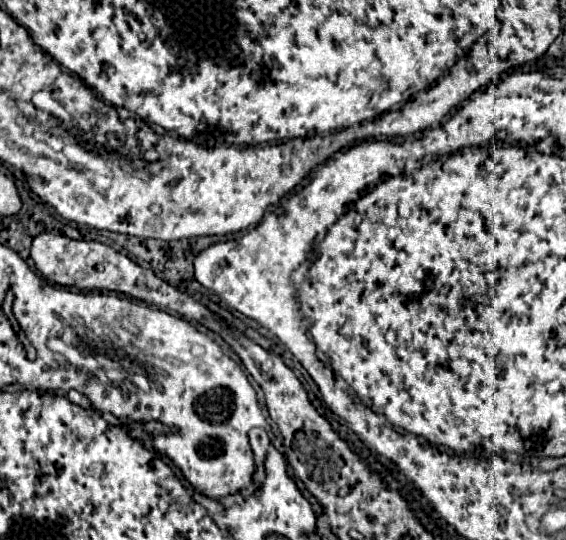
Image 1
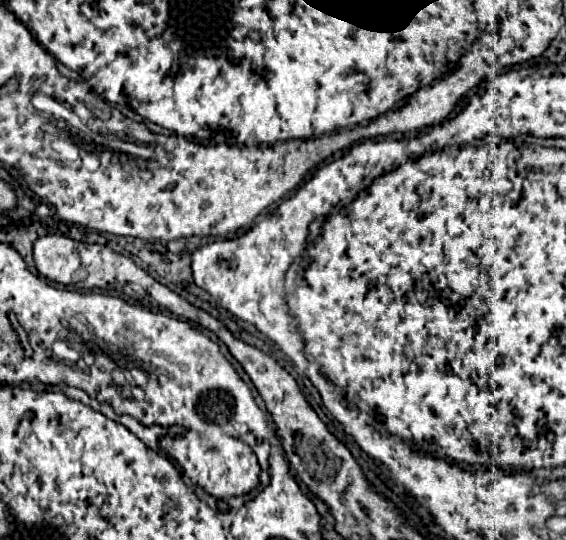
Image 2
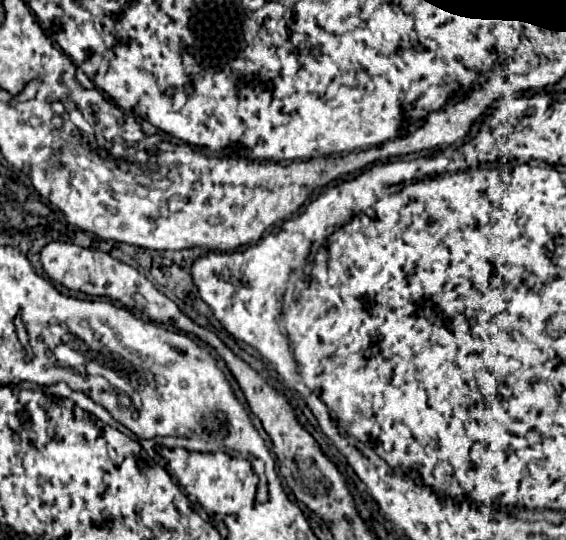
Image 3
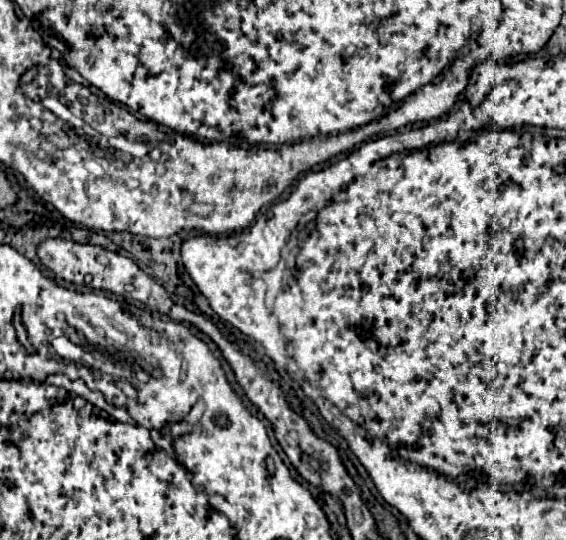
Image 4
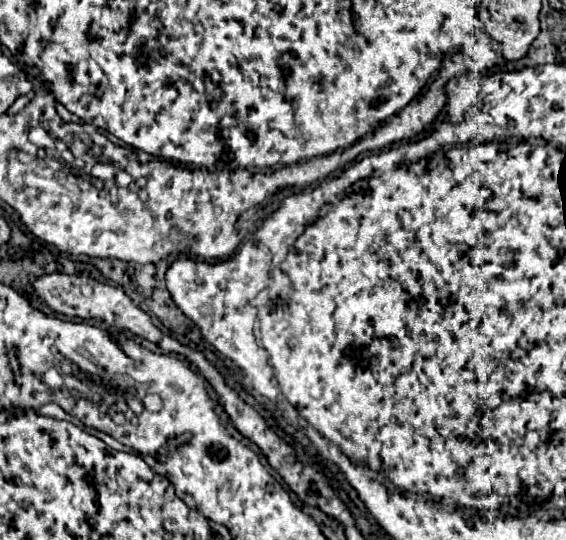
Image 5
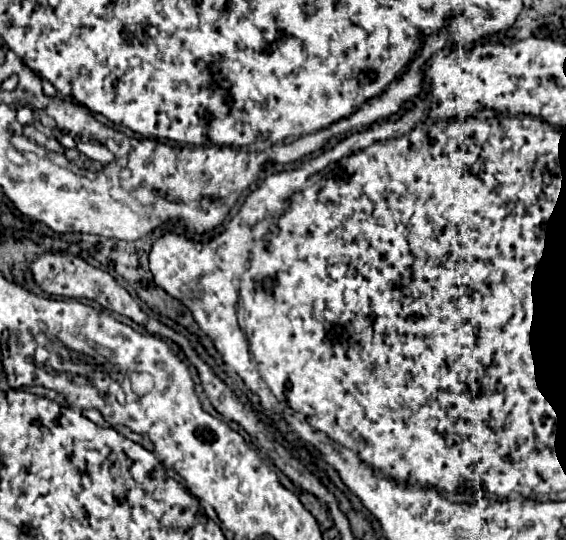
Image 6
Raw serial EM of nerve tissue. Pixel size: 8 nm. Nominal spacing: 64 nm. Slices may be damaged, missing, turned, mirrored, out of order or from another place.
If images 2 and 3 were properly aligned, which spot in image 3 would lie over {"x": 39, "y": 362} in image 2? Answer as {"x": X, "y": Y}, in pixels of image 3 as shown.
{"x": 40, "y": 367}

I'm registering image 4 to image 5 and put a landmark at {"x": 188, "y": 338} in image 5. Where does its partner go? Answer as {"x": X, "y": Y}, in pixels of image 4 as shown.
{"x": 197, "y": 311}

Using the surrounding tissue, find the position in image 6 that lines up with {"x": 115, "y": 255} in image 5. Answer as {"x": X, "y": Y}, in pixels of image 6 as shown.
{"x": 100, "y": 235}

